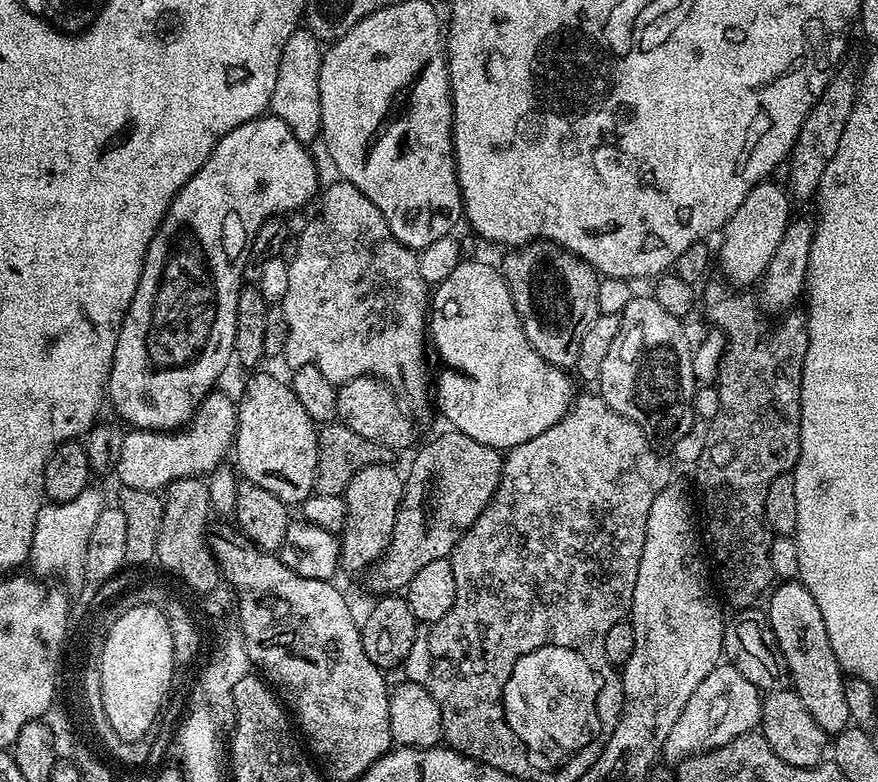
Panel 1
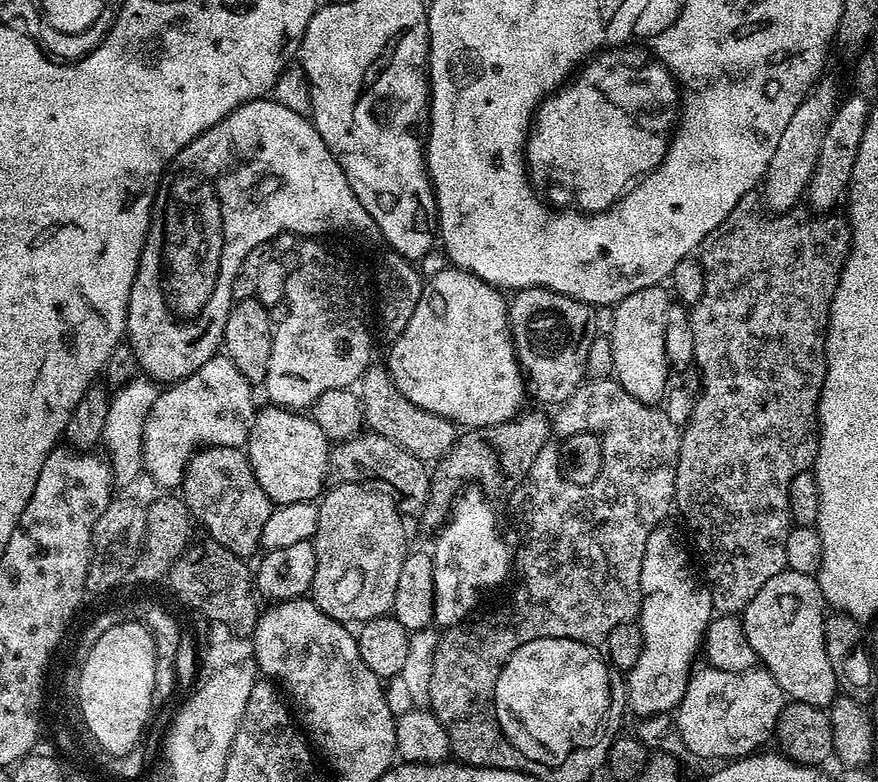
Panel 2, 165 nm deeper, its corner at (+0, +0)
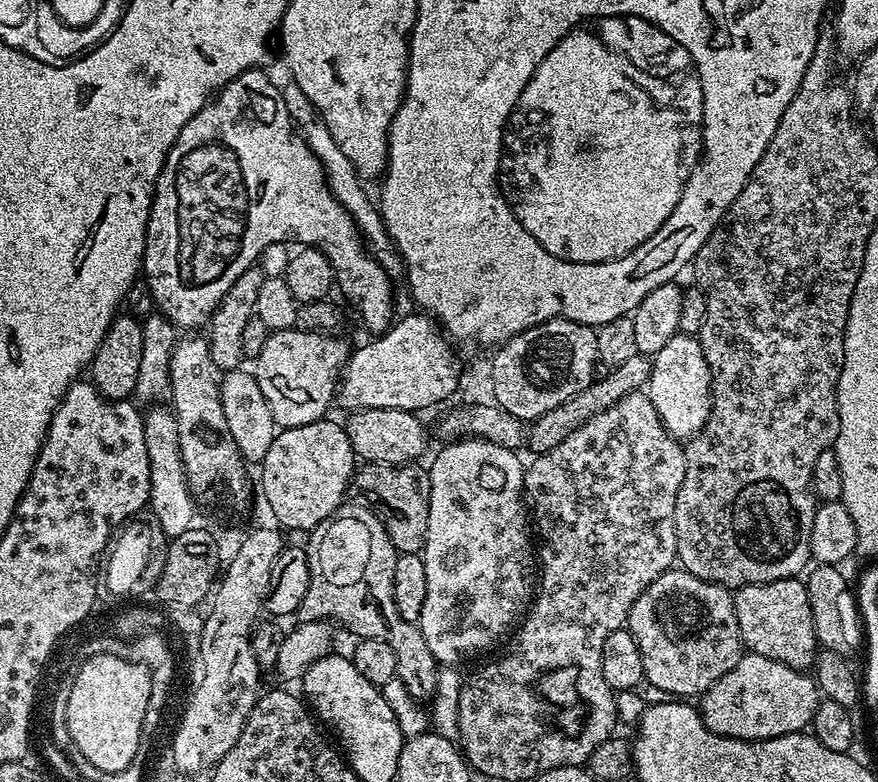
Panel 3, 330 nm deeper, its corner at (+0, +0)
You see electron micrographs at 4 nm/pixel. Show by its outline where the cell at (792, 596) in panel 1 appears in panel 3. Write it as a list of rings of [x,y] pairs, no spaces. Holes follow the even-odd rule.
[[[803,579],[747,584],[735,589],[734,599],[738,630],[748,652],[801,670],[811,669],[815,665],[818,645],[814,618],[810,614],[808,586]]]

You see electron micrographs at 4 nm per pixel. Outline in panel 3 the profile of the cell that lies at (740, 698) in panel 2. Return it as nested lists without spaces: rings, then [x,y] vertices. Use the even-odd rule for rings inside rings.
[[[748,652],[730,674],[722,674],[698,700],[702,722],[714,734],[739,740],[773,740],[805,731],[814,718],[822,693],[807,671]]]

